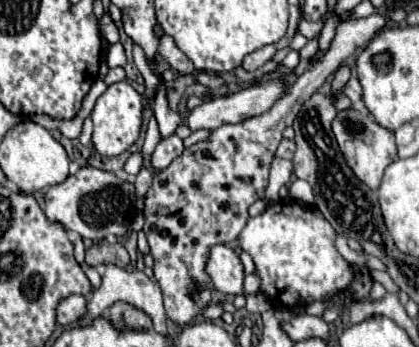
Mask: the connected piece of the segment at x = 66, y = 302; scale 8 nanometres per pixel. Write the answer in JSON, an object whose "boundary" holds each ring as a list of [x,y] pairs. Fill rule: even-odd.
{"boundary":[[[69,295],[69,297],[61,299],[57,305],[57,321],[61,325],[69,325],[69,323],[77,321],[83,315],[83,305],[85,305],[83,295]]]}

